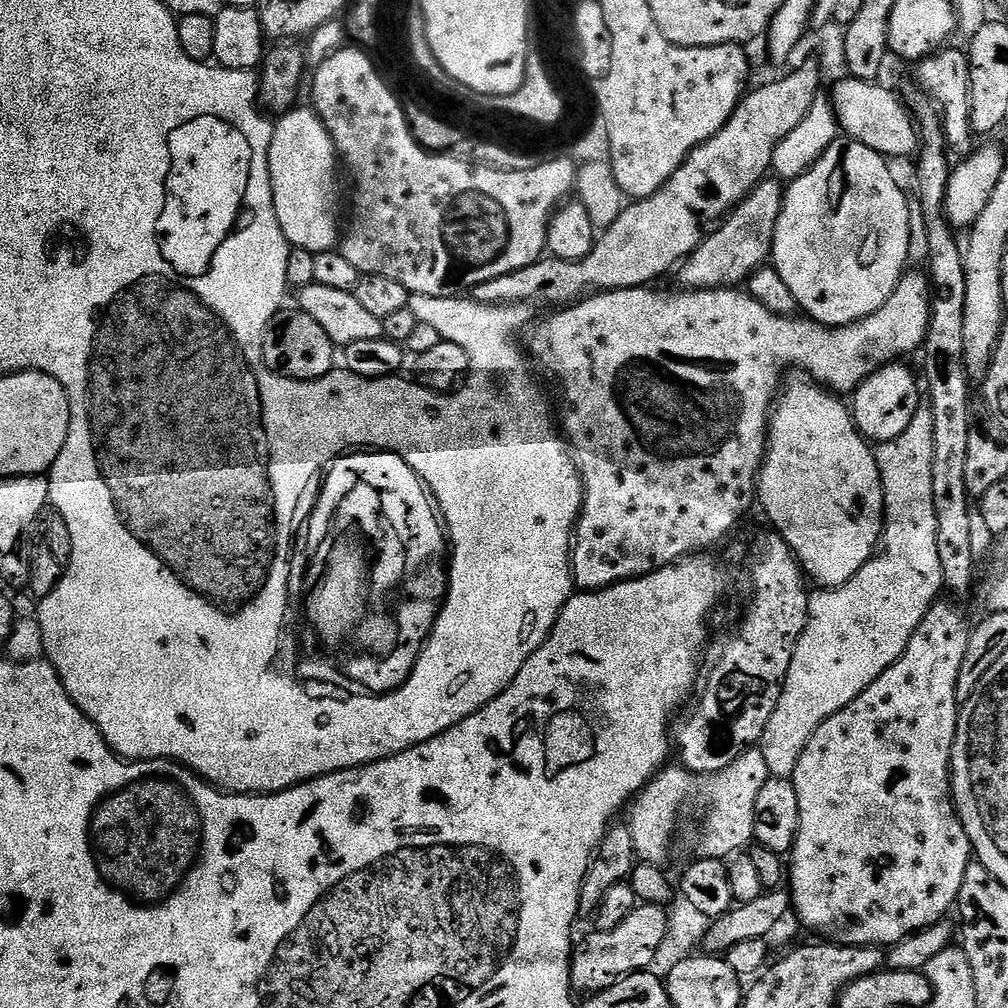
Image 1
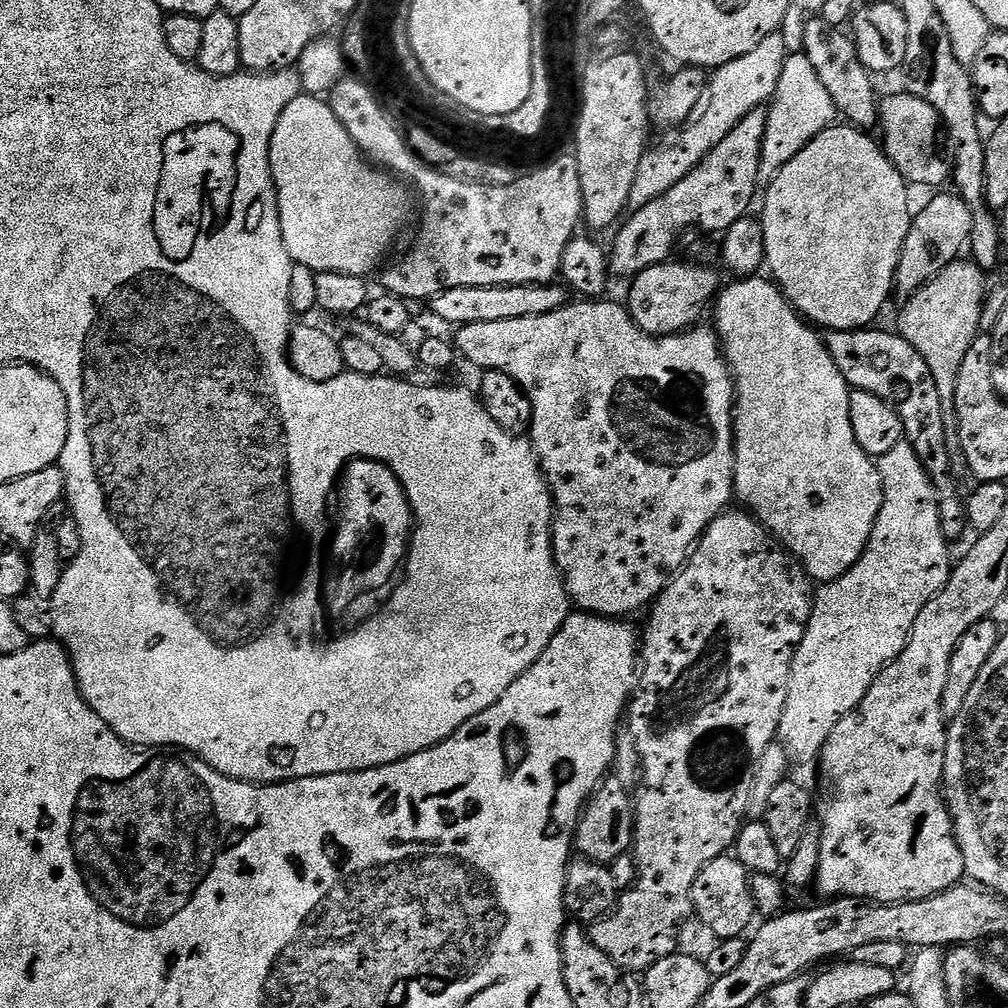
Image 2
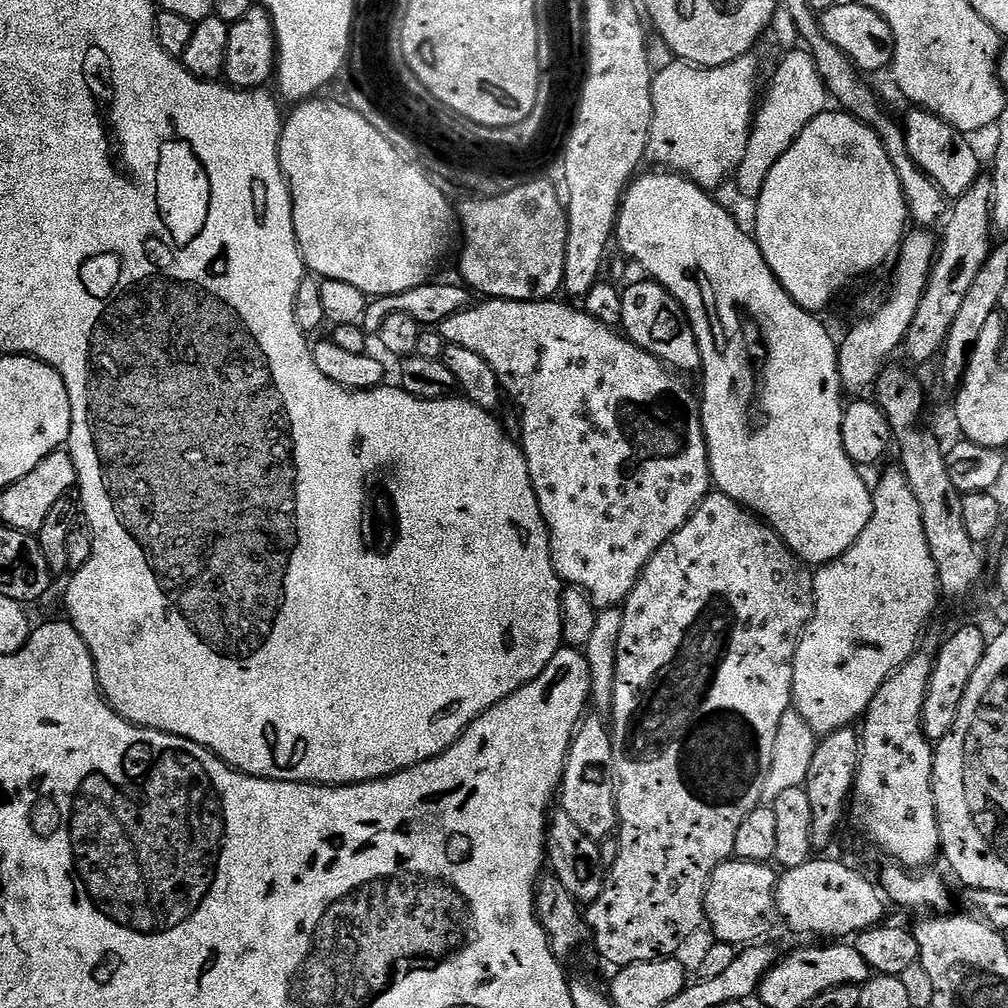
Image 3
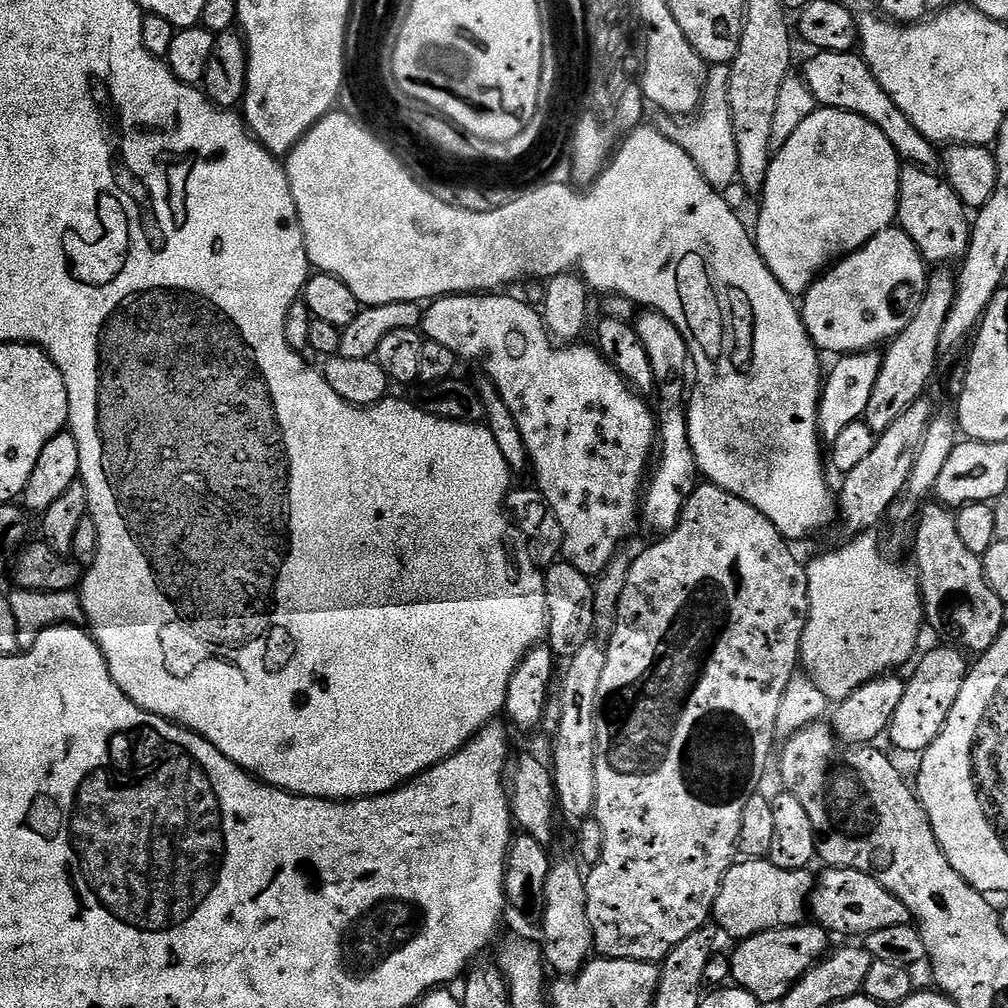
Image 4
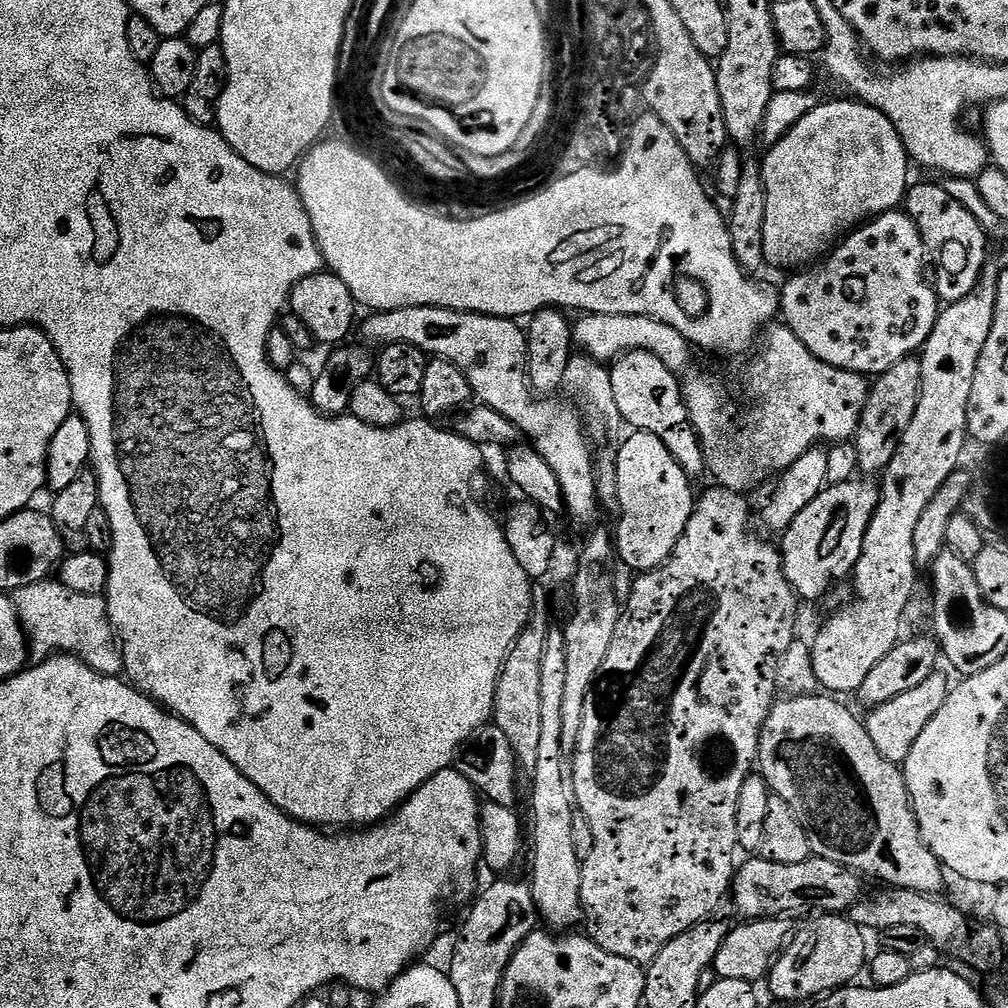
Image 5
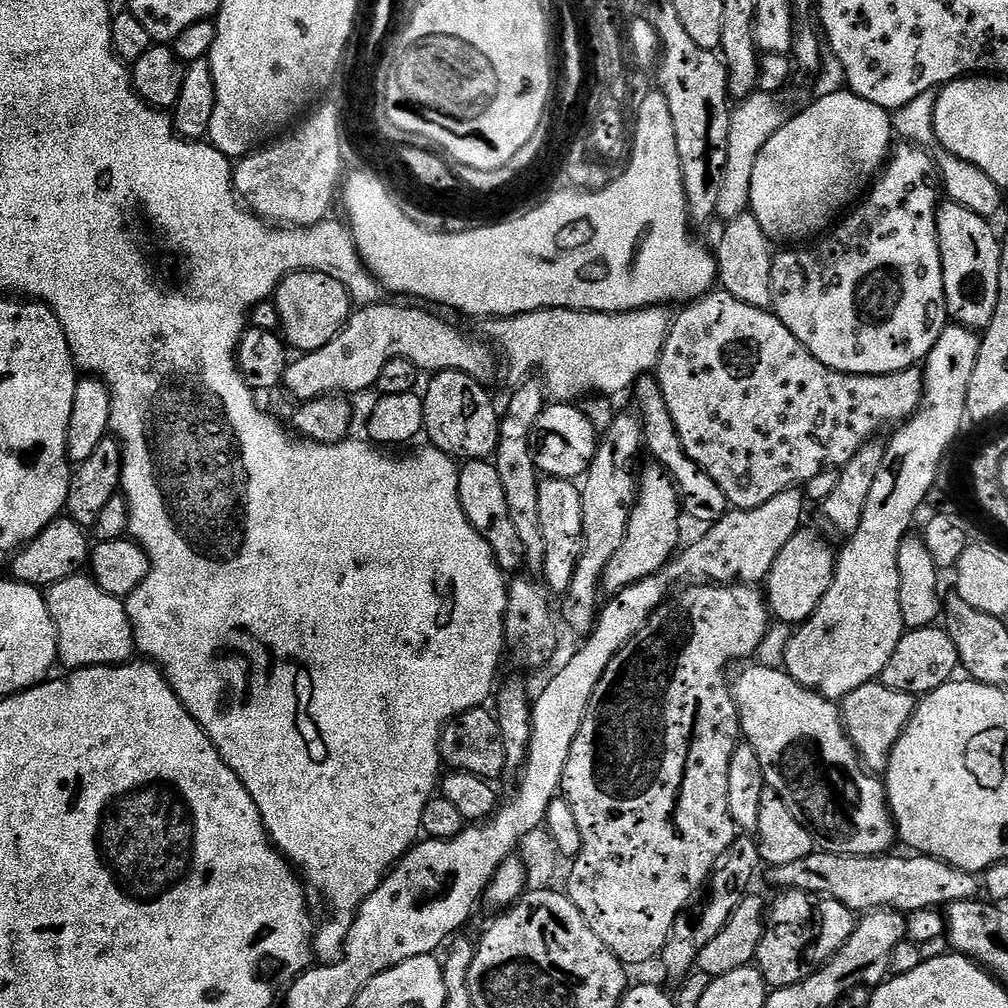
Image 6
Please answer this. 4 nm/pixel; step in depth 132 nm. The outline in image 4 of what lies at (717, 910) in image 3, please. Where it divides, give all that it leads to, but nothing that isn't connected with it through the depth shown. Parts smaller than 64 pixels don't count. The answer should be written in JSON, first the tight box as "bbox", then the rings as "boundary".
{"bbox":[714,858,814,942],"boundary":[[[744,858],[739,862],[733,863],[732,869],[722,878],[722,886],[718,890],[718,898],[714,909],[714,920],[720,923],[720,928],[728,936],[733,936],[733,941],[739,942],[750,938],[754,934],[760,934],[766,930],[774,930],[775,928],[788,928],[792,924],[799,924],[805,919],[806,909],[809,907],[810,901],[814,896],[814,876],[811,876],[808,868],[798,868],[796,870],[784,870],[782,866],[774,866],[771,860],[767,858]]]}

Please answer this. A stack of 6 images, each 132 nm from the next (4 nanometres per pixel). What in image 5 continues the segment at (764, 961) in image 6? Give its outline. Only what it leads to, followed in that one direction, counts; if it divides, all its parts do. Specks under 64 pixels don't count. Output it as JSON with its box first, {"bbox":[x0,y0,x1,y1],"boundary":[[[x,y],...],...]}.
{"bbox":[766,914,870,1004],"boundary":[[[820,914],[817,915],[817,917],[817,920],[810,921],[809,924],[797,934],[797,936],[795,933],[795,935],[789,939],[784,951],[777,956],[776,963],[772,965],[772,971],[769,972],[766,977],[766,985],[768,984],[769,990],[772,991],[773,998],[776,1000],[781,1000],[781,1002],[784,1004],[796,1004],[799,1002],[799,1000],[814,999],[813,1001],[815,1001],[817,998],[823,998],[827,996],[828,993],[836,991],[837,988],[849,987],[849,985],[853,983],[851,980],[854,979],[855,976],[863,970],[863,968],[865,971],[866,965],[869,963],[870,951],[868,952],[868,944],[866,941],[864,941],[864,936],[866,936],[865,929],[859,928],[859,926],[856,925],[852,919],[844,914]]]}

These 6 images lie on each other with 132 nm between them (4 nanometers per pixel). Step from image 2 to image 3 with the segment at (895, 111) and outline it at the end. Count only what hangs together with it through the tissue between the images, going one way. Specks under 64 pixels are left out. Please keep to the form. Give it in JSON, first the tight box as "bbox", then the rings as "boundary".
{"bbox":[902,110,982,198],"boundary":[[[912,110],[902,127],[906,134],[906,146],[910,150],[910,158],[918,162],[923,172],[944,192],[945,197],[955,198],[966,194],[970,186],[982,175],[980,160],[972,149],[967,135],[959,132],[954,126],[947,124],[933,112]]]}

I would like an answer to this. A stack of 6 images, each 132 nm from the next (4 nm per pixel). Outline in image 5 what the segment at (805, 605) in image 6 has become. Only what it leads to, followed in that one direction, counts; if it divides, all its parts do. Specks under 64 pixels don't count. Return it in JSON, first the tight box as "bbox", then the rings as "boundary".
{"bbox":[782,483,880,601],"boundary":[[[860,483],[825,487],[782,533],[784,573],[801,601],[822,599],[839,580],[847,576],[849,579],[855,573],[862,554],[862,542],[866,542],[866,530],[880,501],[880,489],[875,483]]]}

